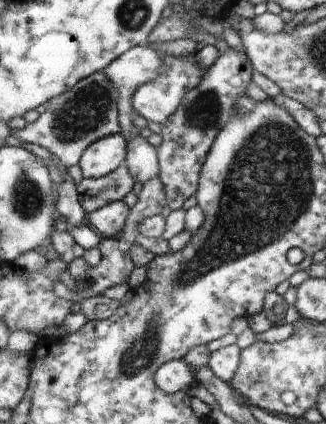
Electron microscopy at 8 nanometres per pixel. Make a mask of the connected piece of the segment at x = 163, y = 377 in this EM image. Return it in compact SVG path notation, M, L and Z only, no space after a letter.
M169 360L155 372L154 380L157 387L168 394L189 391L196 383L195 372L185 360Z

